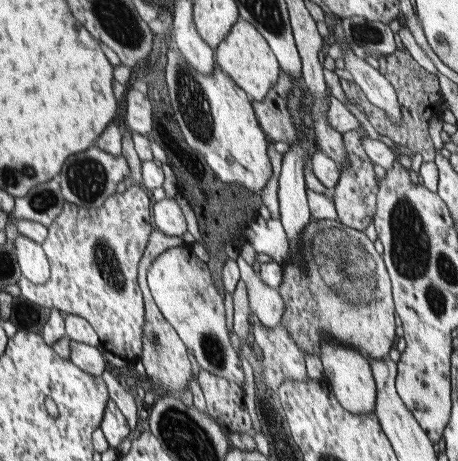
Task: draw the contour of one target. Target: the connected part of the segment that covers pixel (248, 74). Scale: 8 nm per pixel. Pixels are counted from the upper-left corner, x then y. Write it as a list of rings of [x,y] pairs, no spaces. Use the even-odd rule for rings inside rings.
[[[237,18],[235,26],[231,26],[231,34],[223,38],[223,42],[215,48],[213,54],[215,54],[215,66],[221,68],[221,72],[227,74],[241,90],[245,90],[253,98],[253,102],[263,100],[279,80],[281,68],[271,46],[263,38],[263,34],[243,18]]]

